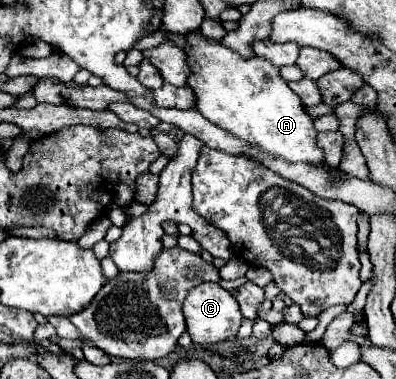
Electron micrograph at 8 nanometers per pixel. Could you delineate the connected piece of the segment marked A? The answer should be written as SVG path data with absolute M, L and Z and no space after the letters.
M201 32L187 34L185 38L189 46L187 86L197 96L197 110L209 122L287 162L323 162L323 152L315 144L317 130L313 120L305 112L299 96L281 78L277 66L259 56L243 60L235 50L227 50L227 46L205 38Z

